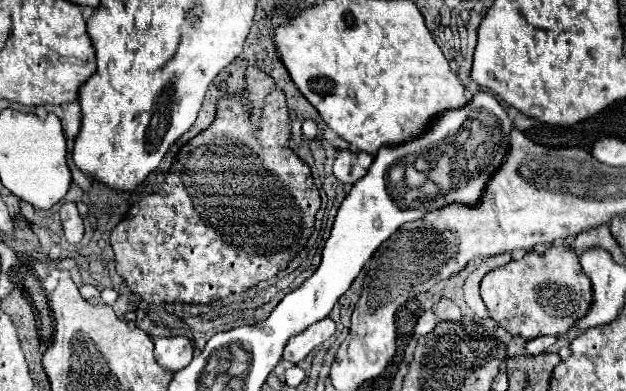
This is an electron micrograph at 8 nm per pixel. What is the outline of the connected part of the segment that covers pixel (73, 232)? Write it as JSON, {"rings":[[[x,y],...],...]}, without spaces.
{"rings":[[[64,203],[60,207],[60,219],[62,219],[66,241],[72,245],[80,243],[80,239],[84,235],[84,225],[82,225],[82,217],[76,209],[76,203]]]}

